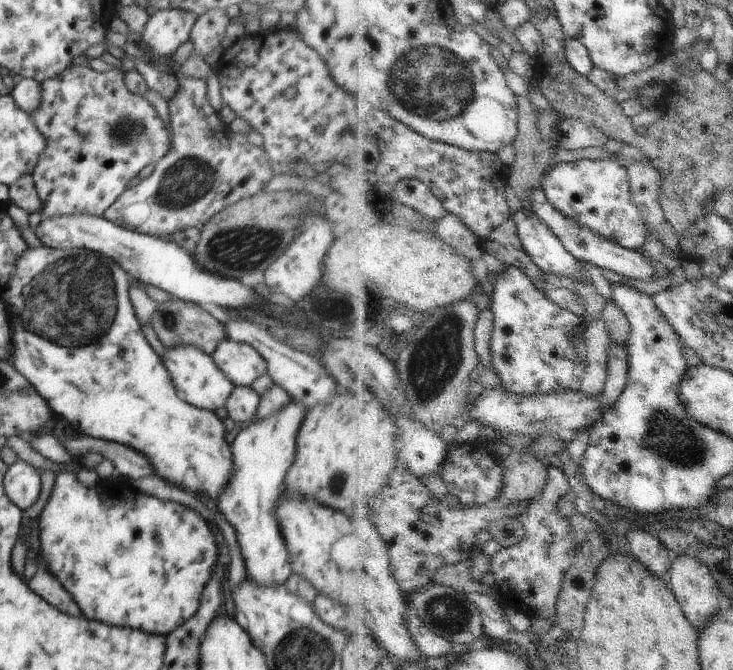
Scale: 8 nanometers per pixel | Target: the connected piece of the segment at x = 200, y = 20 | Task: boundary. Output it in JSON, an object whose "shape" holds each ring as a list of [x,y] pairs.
{"shape":[[[222,9],[206,11],[197,18],[191,30],[193,48],[197,54],[204,58],[220,45],[230,19]]]}

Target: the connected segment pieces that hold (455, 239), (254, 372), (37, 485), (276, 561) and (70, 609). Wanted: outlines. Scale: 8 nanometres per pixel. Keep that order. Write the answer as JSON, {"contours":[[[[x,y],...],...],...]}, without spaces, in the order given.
{"contours":[[[[448,213],[441,218],[436,230],[438,236],[448,244],[460,250],[460,254],[471,261],[481,263],[481,258],[487,253],[481,238],[463,221],[459,214]]],[[[226,336],[211,357],[235,387],[250,387],[267,370],[264,357],[253,346]]],[[[22,460],[9,466],[3,487],[6,496],[21,510],[32,506],[41,493],[41,474]]],[[[291,398],[290,401],[278,405],[268,418],[252,422],[232,442],[232,460],[236,472],[224,494],[218,498],[218,510],[224,514],[226,520],[230,520],[236,532],[248,578],[254,584],[282,585],[292,574],[288,550],[274,518],[274,502],[284,490],[284,476],[294,462],[294,446],[304,414],[306,406],[292,401]]],[[[44,568],[38,570],[38,574],[30,580],[28,584],[38,596],[42,596],[48,604],[52,604],[54,608],[62,610],[64,614],[70,614],[70,616],[82,616],[78,604],[72,600],[72,596],[58,584],[56,578],[52,578]]]]}

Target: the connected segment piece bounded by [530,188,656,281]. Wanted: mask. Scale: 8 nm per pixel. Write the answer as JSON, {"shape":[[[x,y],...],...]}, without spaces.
{"shape":[[[536,188],[530,195],[535,213],[562,239],[566,248],[582,261],[589,261],[598,267],[606,267],[629,277],[651,281],[656,279],[656,268],[635,250],[619,245],[614,239],[603,237],[592,229],[587,229],[579,220],[559,211],[548,198],[544,188]]]}

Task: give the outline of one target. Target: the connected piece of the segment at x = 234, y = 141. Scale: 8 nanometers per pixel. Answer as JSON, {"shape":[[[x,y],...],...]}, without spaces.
{"shape":[[[178,74],[177,81],[179,89],[167,100],[172,126],[171,147],[155,164],[154,171],[148,178],[125,190],[102,214],[106,220],[118,226],[151,237],[170,237],[176,230],[184,231],[190,226],[202,229],[217,212],[240,199],[262,192],[264,185],[275,175],[263,146],[254,145],[246,134],[230,130],[230,125],[226,125],[226,122],[219,118],[218,110],[214,110],[214,106],[211,106],[206,98],[206,79]]]}

